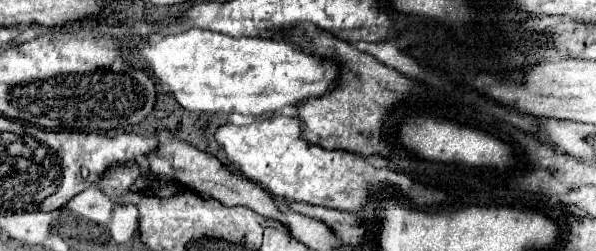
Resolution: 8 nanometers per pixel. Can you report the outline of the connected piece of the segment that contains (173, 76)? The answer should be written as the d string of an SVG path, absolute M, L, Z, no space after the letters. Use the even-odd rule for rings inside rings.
M189 29L161 39L143 39L131 53L147 61L153 77L169 85L177 103L189 111L271 115L281 107L323 95L335 81L337 67L311 53L301 53L293 45L263 37L229 37L209 29Z

